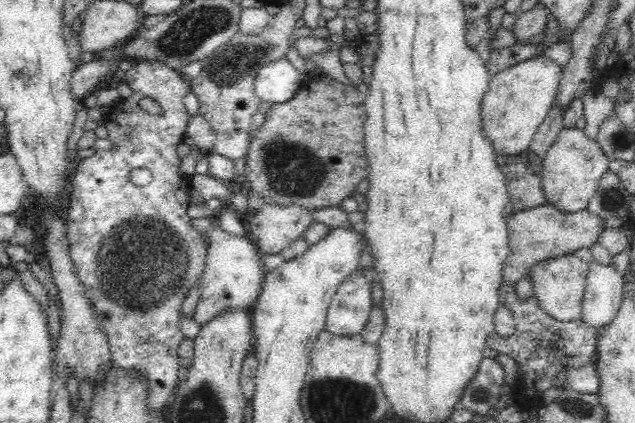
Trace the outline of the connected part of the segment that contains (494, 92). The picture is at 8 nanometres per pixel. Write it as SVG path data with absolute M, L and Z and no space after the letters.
M542 54L516 62L491 76L489 90L482 102L482 129L492 141L496 154L517 155L529 148L533 136L555 104L562 76L562 66Z

